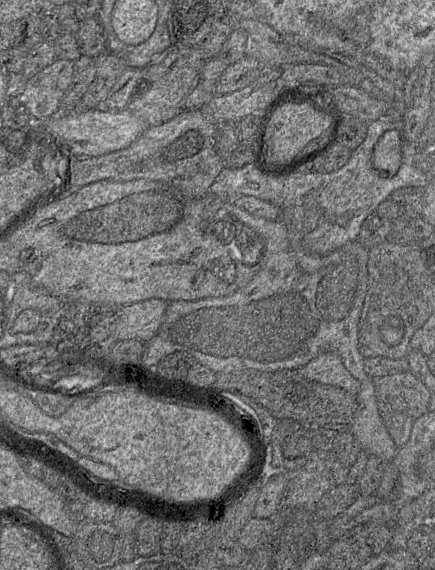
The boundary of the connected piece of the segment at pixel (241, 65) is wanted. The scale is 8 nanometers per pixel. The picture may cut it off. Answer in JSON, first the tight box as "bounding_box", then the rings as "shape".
{"bounding_box":[215,57,264,95],"shape":[[[244,57],[228,65],[215,86],[216,95],[236,92],[258,79],[264,67],[255,58]]]}

